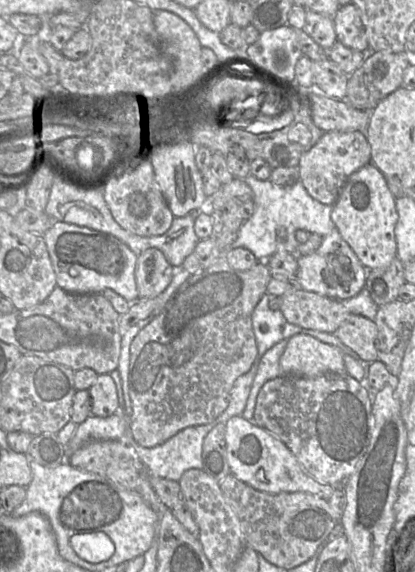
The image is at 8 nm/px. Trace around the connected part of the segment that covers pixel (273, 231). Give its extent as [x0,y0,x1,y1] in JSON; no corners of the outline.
[226,174,336,262]

